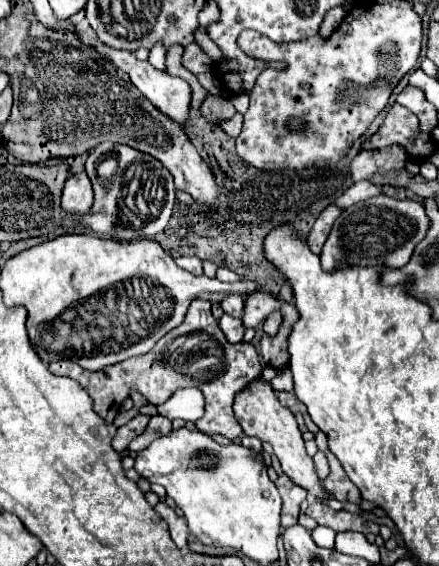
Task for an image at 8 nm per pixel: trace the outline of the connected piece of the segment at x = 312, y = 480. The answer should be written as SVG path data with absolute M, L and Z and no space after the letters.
M255 378L253 382L249 382L249 386L235 396L233 412L235 412L237 422L243 428L243 434L245 436L255 436L261 442L269 442L273 446L273 452L279 458L283 472L295 484L299 484L301 488L305 488L309 492L309 496L313 496L313 498L327 498L327 492L325 492L321 480L315 474L313 460L305 452L305 446L303 446L303 438L301 438L301 430L297 426L297 420L295 420L293 412L279 402L279 398L277 398L277 394L275 394L275 390L271 388L269 382L265 382L263 378Z

